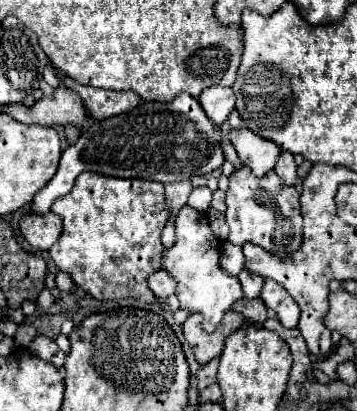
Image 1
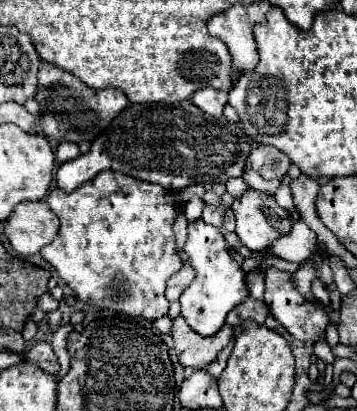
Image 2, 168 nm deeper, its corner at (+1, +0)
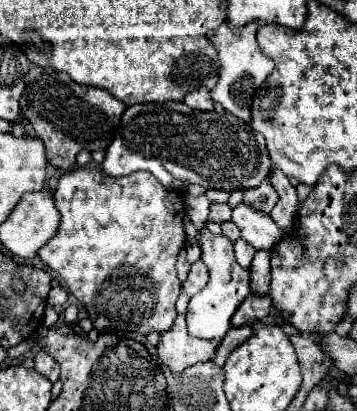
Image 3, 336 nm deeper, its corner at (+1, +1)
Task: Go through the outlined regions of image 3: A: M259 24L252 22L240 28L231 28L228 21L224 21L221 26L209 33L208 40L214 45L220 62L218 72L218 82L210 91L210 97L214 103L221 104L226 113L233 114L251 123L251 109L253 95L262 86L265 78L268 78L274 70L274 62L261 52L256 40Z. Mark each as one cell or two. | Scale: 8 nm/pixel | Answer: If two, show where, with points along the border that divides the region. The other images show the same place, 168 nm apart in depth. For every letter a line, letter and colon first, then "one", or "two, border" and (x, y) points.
A: one

